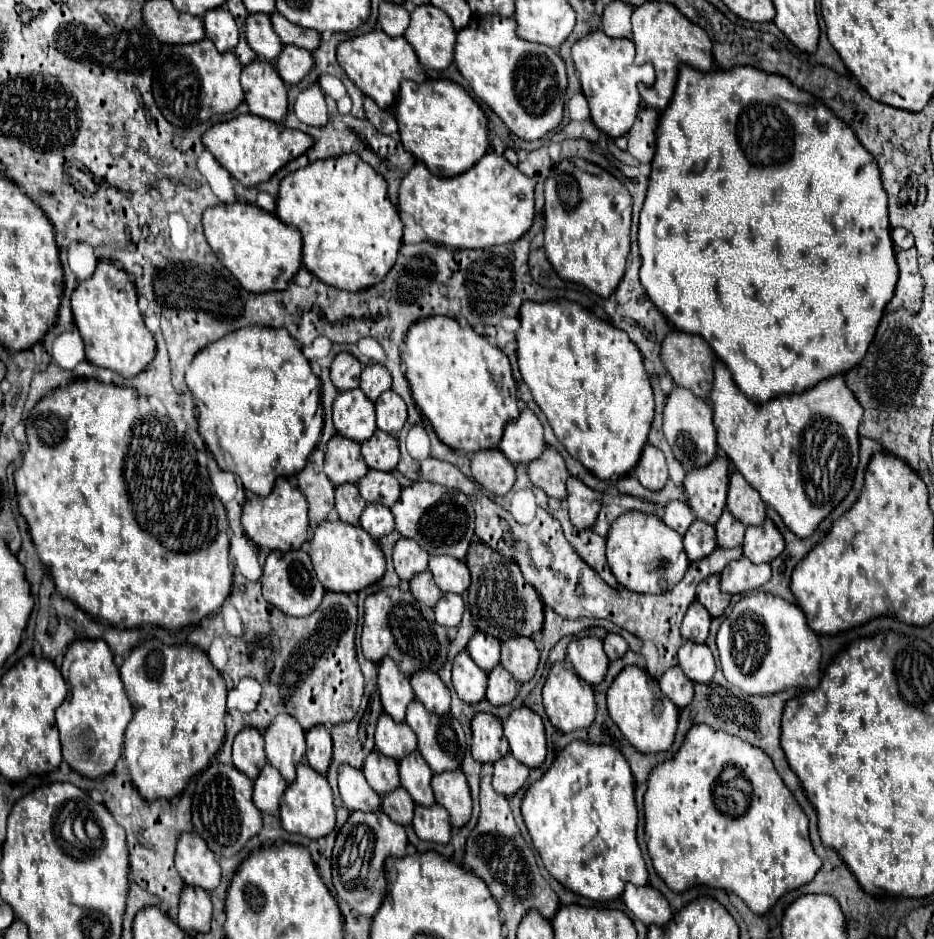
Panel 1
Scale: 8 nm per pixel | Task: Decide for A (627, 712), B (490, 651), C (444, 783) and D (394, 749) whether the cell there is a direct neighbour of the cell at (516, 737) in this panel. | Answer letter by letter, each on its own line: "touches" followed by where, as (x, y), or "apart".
A: apart
B: apart
C: apart
D: apart

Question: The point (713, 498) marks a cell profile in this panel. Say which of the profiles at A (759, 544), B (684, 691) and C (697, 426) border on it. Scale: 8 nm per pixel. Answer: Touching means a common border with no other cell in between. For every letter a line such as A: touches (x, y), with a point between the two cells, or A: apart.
A: apart
B: apart
C: touches (703, 465)

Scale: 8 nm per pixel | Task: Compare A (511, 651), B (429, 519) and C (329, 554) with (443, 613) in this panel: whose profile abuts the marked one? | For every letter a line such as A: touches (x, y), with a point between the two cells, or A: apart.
A: apart
B: apart
C: apart

